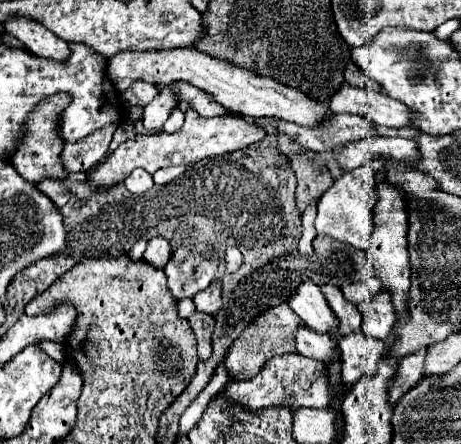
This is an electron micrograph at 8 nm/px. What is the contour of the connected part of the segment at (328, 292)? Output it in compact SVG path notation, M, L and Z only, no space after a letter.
M324 285L322 289L332 313L338 319L338 335L344 337L348 333L358 333L362 329L362 317L360 317L360 309L358 305L352 305L348 299L344 299L342 291L336 289L334 285Z

